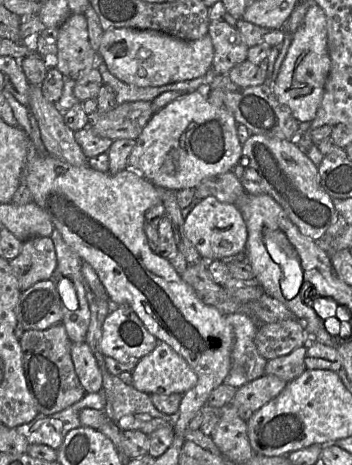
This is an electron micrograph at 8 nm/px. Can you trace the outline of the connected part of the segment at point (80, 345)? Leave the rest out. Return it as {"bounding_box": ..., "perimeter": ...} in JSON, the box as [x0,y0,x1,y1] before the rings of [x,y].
{"bounding_box":[71,342,103,393],"perimeter":[[[85,342],[72,343],[71,357],[75,372],[87,393],[102,390],[103,376],[97,357]]]}

